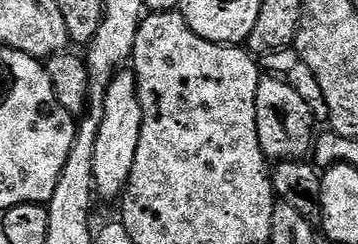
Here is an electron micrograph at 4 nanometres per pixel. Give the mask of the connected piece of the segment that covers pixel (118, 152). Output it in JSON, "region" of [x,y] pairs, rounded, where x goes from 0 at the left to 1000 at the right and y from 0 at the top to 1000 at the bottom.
{"region":[[[332,291],[291,389],[291,488],[279,504],[279,553],[268,553],[268,652],[257,652],[263,766],[277,811],[338,811],[369,717],[369,668],[380,668],[380,602],[391,602],[397,459],[385,402],[385,328],[372,295]]]}

